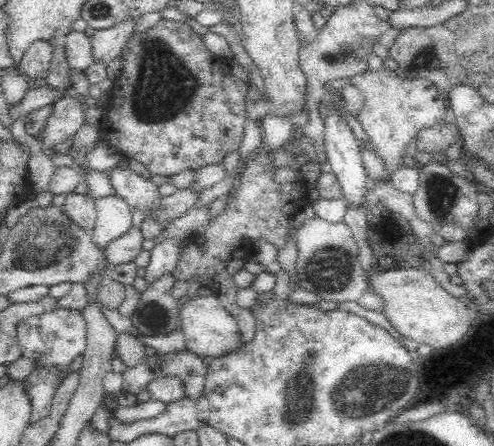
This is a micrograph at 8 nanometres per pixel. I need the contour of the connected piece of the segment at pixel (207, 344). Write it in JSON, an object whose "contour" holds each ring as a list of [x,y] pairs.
{"contour":[[[213,293],[211,295],[197,295],[178,307],[180,329],[185,336],[186,349],[200,357],[221,357],[242,347],[237,323],[230,317],[229,312],[223,309],[221,302]]]}

